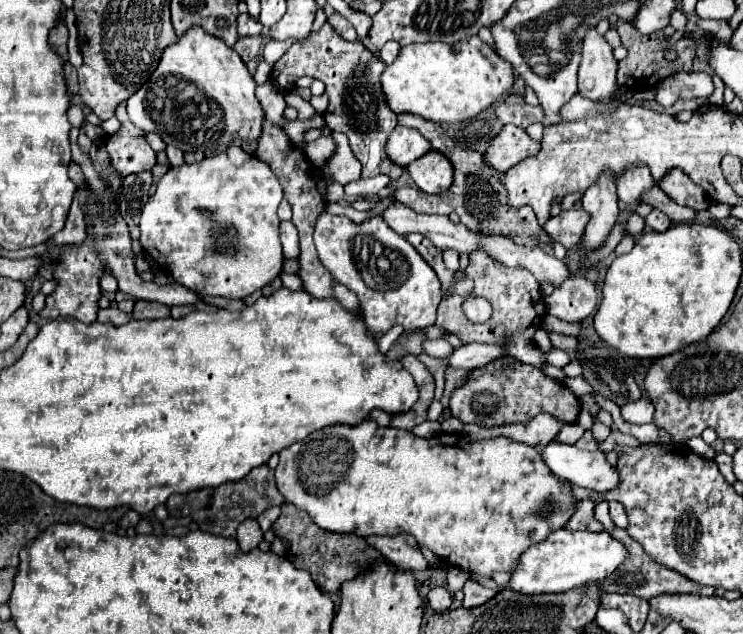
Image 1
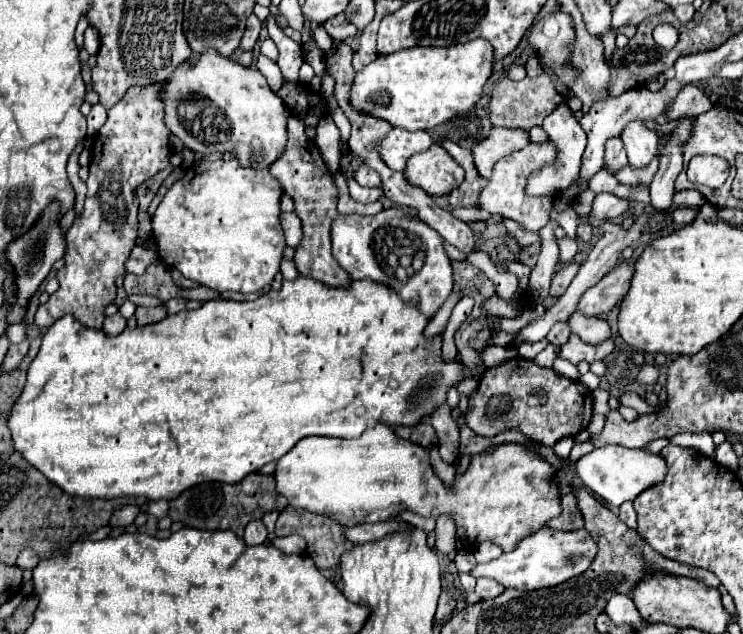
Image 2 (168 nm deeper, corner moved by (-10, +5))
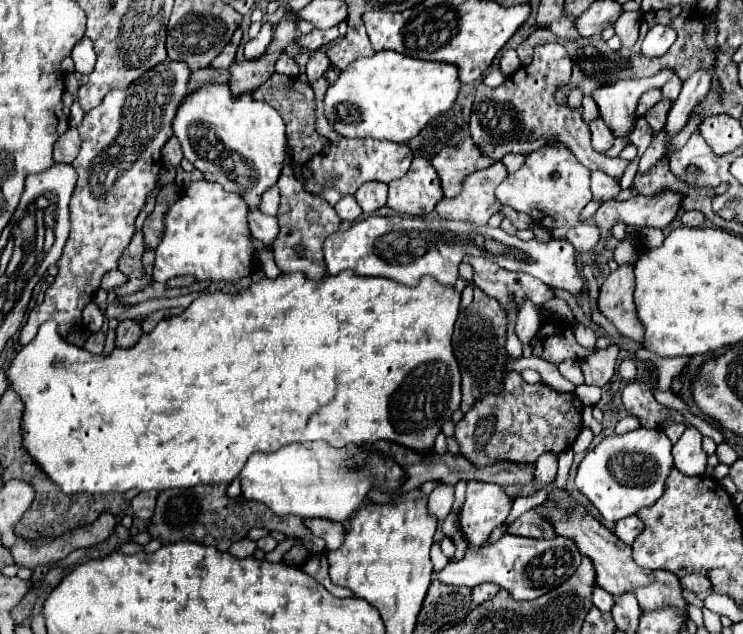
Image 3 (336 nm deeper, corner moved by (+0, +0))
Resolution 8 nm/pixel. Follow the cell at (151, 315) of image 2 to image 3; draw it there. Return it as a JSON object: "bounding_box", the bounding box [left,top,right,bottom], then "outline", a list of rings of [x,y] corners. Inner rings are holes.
{"bounding_box":[116,319,142,347],"outline":[[[126,319],[126,321],[120,321],[116,333],[118,333],[116,347],[132,347],[142,335],[142,325],[134,319]]]}

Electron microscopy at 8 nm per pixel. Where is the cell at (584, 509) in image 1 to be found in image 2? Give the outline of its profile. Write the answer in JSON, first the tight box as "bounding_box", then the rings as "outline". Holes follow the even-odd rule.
{"bounding_box":[546,492,584,530],"outline":[[[570,492],[562,494],[562,512],[560,512],[560,516],[548,520],[546,526],[552,528],[552,530],[578,530],[578,528],[584,526],[582,516],[576,508],[576,500]]]}

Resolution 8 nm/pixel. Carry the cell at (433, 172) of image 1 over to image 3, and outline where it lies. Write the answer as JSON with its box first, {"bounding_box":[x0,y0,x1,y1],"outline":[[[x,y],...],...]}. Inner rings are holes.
{"bounding_box":[388,157,442,213],"outline":[[[414,157],[406,175],[390,181],[388,185],[388,207],[398,213],[432,213],[440,199],[442,187],[438,181],[438,173],[434,173],[426,157]]]}

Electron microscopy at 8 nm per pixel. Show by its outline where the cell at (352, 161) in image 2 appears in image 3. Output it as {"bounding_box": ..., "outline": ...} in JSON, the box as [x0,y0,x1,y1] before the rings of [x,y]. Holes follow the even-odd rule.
{"bounding_box":[306,139,412,205],"outline":[[[342,139],[340,143],[328,143],[322,153],[314,155],[306,165],[312,169],[314,179],[306,181],[306,191],[320,195],[322,199],[336,205],[340,197],[356,193],[356,189],[366,181],[390,183],[408,171],[412,163],[412,149],[406,143],[394,141],[374,141],[374,139]]]}

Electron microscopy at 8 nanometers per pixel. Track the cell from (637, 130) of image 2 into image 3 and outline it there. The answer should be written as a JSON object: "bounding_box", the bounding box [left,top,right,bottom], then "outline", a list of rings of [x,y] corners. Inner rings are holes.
{"bounding_box":[592,69,676,143],"outline":[[[664,69],[648,79],[632,79],[632,81],[616,81],[612,85],[604,85],[592,93],[592,99],[600,107],[600,117],[610,125],[610,131],[616,139],[624,139],[630,143],[630,133],[636,123],[636,105],[644,91],[652,87],[662,87],[666,81],[676,77],[674,69]]]}

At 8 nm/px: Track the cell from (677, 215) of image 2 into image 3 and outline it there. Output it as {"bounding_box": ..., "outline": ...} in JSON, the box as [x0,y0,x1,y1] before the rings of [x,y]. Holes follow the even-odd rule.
{"bounding_box":[680,211,706,227],"outline":[[[684,211],[684,213],[680,215],[680,221],[682,221],[684,227],[702,227],[704,219],[706,219],[706,217],[704,217],[702,211]]]}

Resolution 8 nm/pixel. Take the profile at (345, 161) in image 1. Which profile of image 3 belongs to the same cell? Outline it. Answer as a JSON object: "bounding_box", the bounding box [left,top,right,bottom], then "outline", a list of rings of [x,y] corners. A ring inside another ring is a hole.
{"bounding_box":[354,181,388,215],"outline":[[[368,181],[366,185],[360,185],[360,189],[356,191],[354,197],[356,197],[358,205],[362,207],[362,211],[370,215],[376,209],[386,205],[386,193],[388,193],[388,185],[386,183]]]}

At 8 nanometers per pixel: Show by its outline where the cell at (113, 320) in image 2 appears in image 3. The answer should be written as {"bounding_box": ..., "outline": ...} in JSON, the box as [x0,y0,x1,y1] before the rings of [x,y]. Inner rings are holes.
{"bounding_box":[84,331,106,353],"outline":[[[96,331],[96,333],[92,333],[92,335],[88,337],[88,341],[84,343],[84,349],[90,351],[90,353],[102,353],[102,349],[104,349],[104,339],[106,339],[106,335],[104,335],[102,331]]]}

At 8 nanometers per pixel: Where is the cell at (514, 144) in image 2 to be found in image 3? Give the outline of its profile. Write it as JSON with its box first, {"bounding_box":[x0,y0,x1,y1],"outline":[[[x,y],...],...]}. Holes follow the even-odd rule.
{"bounding_box":[430,139,494,197],"outline":[[[464,139],[462,143],[454,145],[454,147],[442,149],[430,161],[432,161],[434,169],[438,171],[446,197],[458,195],[462,191],[462,181],[470,173],[474,173],[478,169],[486,169],[494,163],[494,159],[488,159],[478,149],[478,145],[474,145],[472,139]]]}

